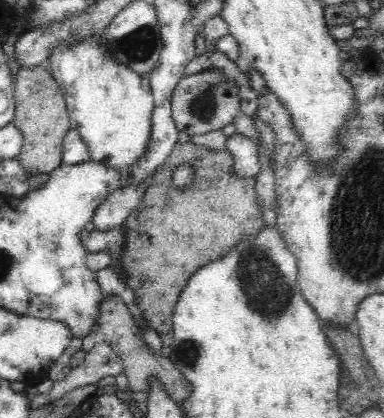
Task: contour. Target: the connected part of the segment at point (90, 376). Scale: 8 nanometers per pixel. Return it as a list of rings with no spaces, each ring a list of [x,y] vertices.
[[[107,342],[95,344],[85,355],[84,361],[72,368],[65,376],[60,376],[51,387],[50,401],[57,401],[68,391],[99,382],[103,377],[112,377],[122,373],[122,361],[114,354]]]

